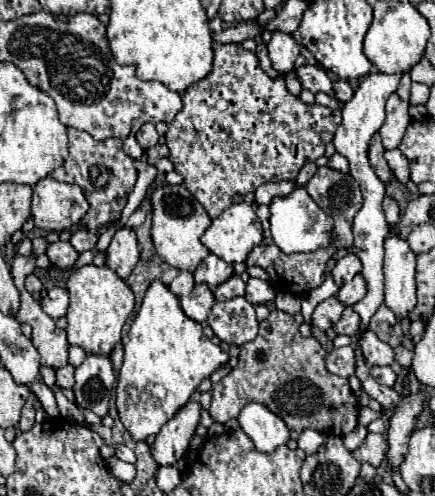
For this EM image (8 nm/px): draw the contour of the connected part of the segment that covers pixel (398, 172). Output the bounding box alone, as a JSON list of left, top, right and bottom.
[384,148,410,184]

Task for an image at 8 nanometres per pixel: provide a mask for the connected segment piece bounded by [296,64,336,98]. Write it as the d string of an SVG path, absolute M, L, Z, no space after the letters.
M306 64L302 68L296 68L296 72L302 82L302 88L306 88L310 92L326 92L330 98L336 98L334 90L332 90L332 80L328 78L328 74L324 70Z

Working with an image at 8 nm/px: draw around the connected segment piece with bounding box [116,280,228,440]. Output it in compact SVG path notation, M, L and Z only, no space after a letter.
M154 280L142 300L142 306L128 330L128 340L124 342L124 364L118 372L116 382L116 408L120 414L122 424L132 434L134 440L148 440L150 436L156 436L160 428L190 400L196 386L212 376L222 364L228 362L228 354L216 346L210 338L204 336L202 326L194 320L190 320L180 306L178 296L170 292L166 284L160 280Z

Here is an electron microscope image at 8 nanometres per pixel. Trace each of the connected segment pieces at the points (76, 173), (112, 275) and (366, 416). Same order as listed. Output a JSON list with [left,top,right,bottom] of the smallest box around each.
[[52,128,136,230],[66,264,134,356],[358,406,381,426]]

